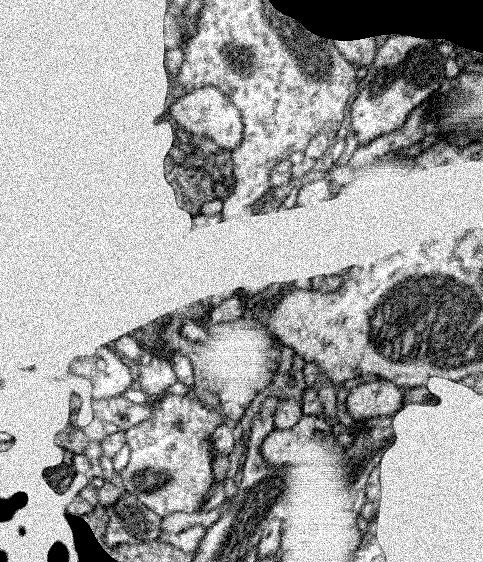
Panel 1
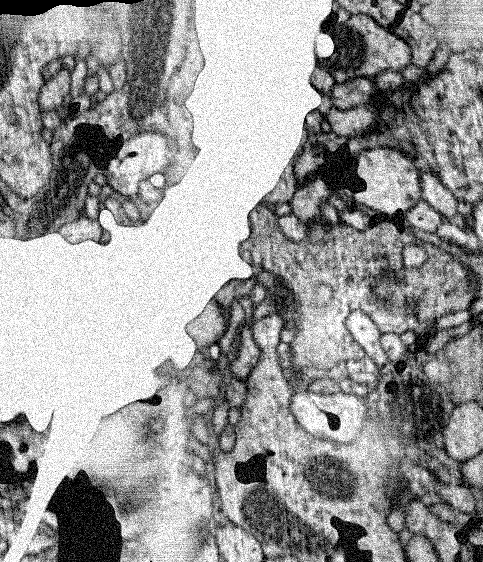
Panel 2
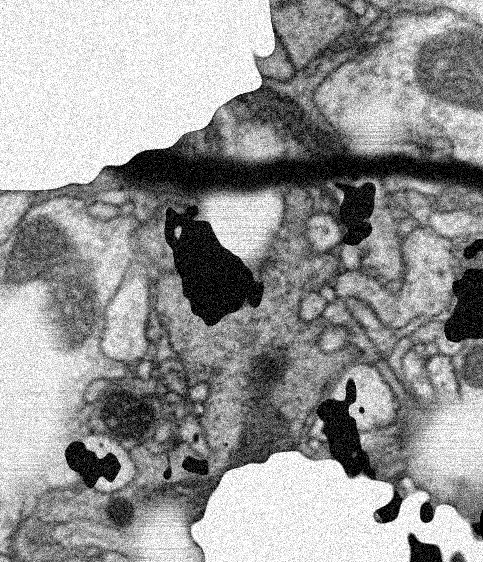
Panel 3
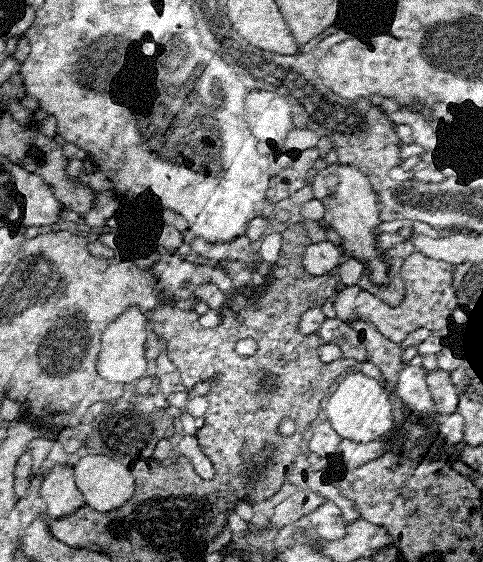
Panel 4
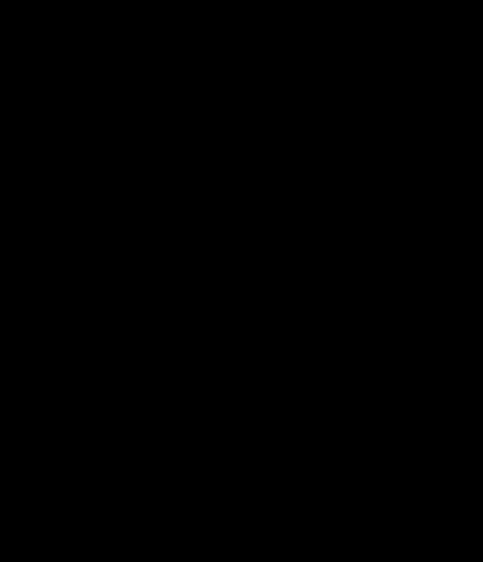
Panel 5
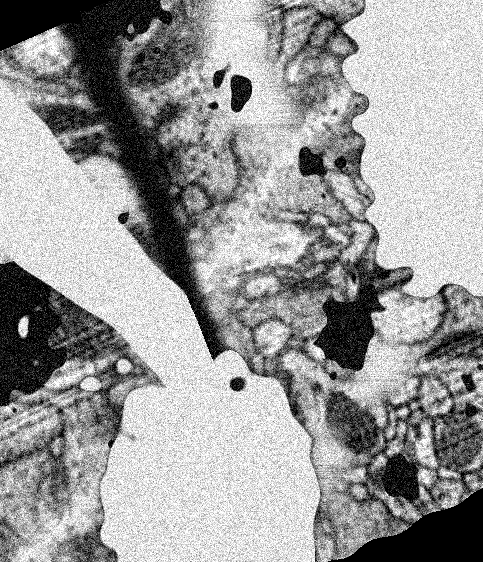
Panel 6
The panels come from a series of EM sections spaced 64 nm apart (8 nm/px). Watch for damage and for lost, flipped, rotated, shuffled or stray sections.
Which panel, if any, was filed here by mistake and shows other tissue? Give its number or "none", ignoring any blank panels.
none

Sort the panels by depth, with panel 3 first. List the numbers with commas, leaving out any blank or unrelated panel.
3, 4, 2, 1, 6

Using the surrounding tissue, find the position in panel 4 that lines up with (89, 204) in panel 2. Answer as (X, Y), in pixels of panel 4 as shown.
(308, 137)

